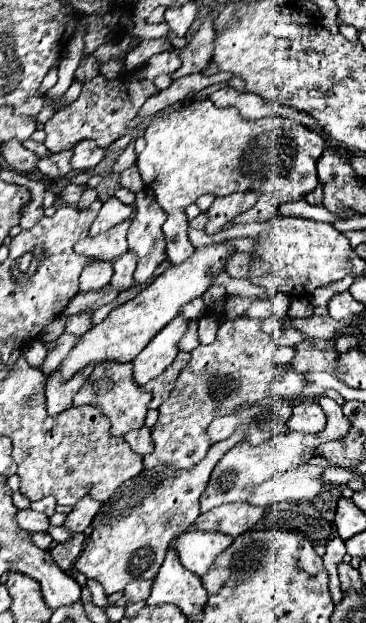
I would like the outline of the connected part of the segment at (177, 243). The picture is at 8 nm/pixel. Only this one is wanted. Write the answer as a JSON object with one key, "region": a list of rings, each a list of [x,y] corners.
{"region":[[[209,99],[191,101],[181,111],[173,111],[167,117],[155,119],[145,129],[145,141],[147,145],[137,157],[137,167],[145,187],[153,191],[159,207],[167,213],[163,233],[167,237],[167,257],[171,263],[183,263],[193,253],[191,241],[187,237],[185,209],[191,203],[195,203],[197,197],[205,193],[211,193],[215,197],[225,197],[239,191],[259,191],[259,193],[275,193],[281,197],[295,197],[295,201],[299,201],[319,185],[317,161],[325,147],[325,141],[317,131],[307,129],[299,123],[281,117],[247,121],[239,115],[235,107],[219,109]]]}

